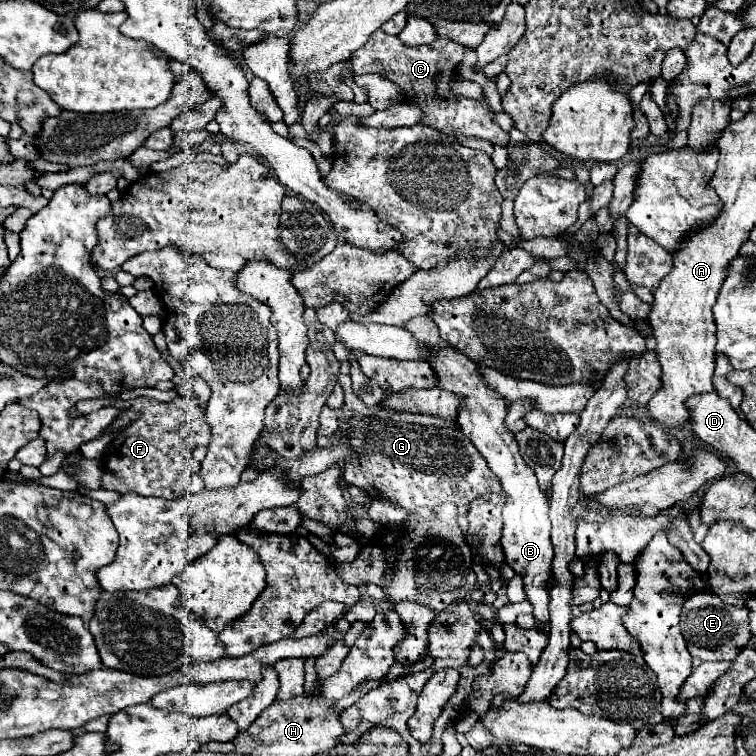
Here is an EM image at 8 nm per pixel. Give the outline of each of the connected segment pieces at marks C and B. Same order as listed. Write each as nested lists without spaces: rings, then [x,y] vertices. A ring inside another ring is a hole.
[[[383,30],[373,32],[369,36],[367,44],[353,52],[351,64],[353,72],[375,72],[383,78],[389,78],[401,88],[403,102],[413,102],[421,108],[423,118],[421,124],[437,128],[451,136],[473,136],[489,140],[495,146],[507,146],[509,144],[509,132],[501,130],[497,122],[493,122],[491,106],[487,102],[487,96],[483,94],[479,100],[459,96],[451,90],[453,76],[457,70],[457,64],[463,60],[463,54],[467,52],[465,46],[451,42],[449,38],[437,38],[433,44],[427,46],[405,46],[397,36],[389,36]]]
[[[425,315],[423,320],[411,320],[403,328],[413,334],[417,344],[425,344],[433,356],[429,356],[429,364],[435,370],[437,386],[455,394],[461,394],[461,412],[457,416],[457,422],[461,426],[461,432],[473,442],[473,446],[481,452],[481,456],[487,460],[489,468],[497,474],[503,494],[505,494],[505,506],[503,506],[503,536],[501,546],[505,552],[505,562],[519,574],[525,582],[525,594],[527,600],[535,608],[535,620],[545,622],[549,620],[549,580],[551,574],[551,562],[553,562],[553,544],[549,538],[551,522],[549,522],[549,502],[545,494],[541,494],[541,488],[537,484],[537,478],[533,470],[525,464],[525,460],[519,454],[519,446],[515,436],[505,426],[507,406],[505,400],[497,396],[497,392],[489,392],[485,384],[481,384],[481,376],[477,376],[477,364],[469,360],[465,354],[457,352],[453,346],[443,342],[439,338],[437,324],[433,318]]]

